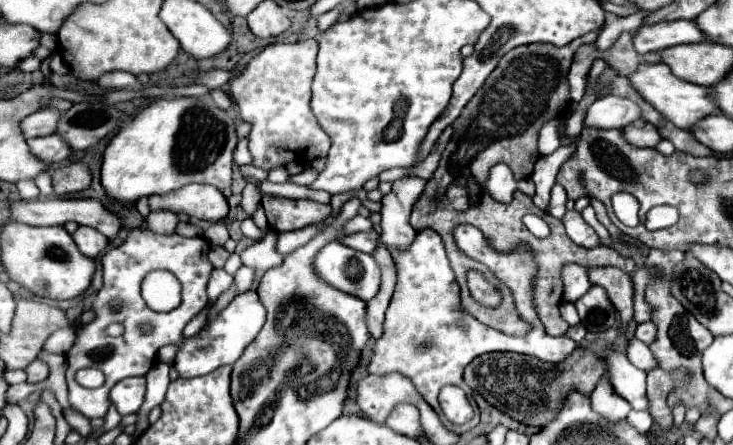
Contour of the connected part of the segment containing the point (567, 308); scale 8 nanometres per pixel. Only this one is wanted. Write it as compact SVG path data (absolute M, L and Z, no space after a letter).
M563 301L561 303L561 317L569 323L569 325L577 325L577 309L573 303L569 301Z

